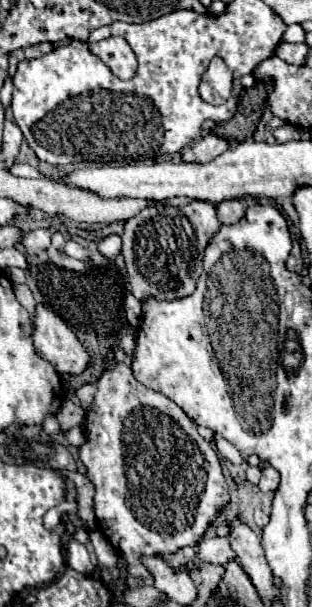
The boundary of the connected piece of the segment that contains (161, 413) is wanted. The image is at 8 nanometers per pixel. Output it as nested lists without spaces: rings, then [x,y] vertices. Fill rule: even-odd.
[[[127,365],[105,371],[97,381],[95,403],[85,417],[85,433],[87,441],[79,449],[79,459],[87,467],[87,479],[95,485],[95,515],[111,545],[125,557],[131,577],[147,579],[151,575],[141,557],[163,557],[187,545],[195,547],[229,503],[229,487],[213,445],[199,435],[197,425],[171,399],[141,385]]]

